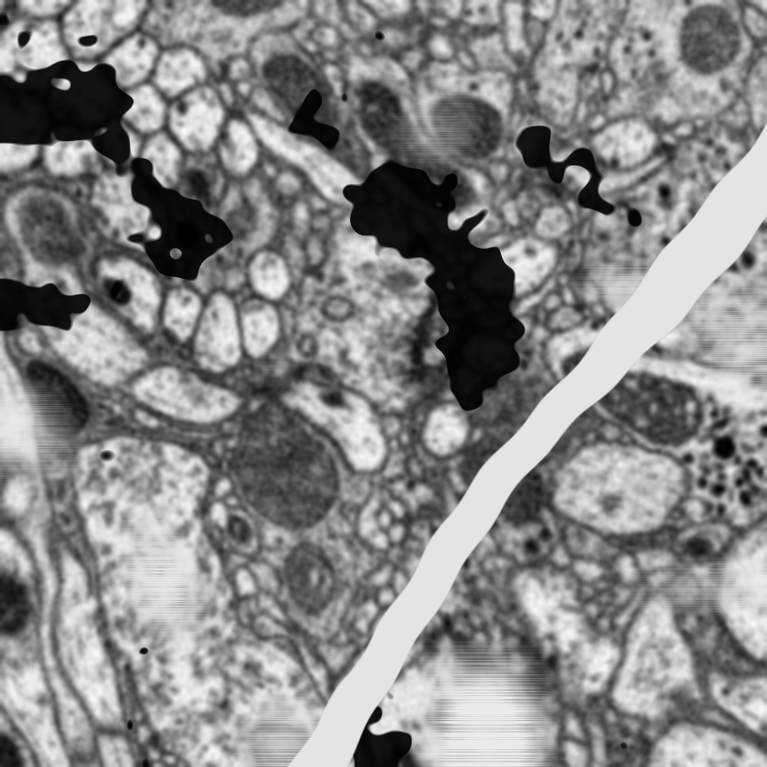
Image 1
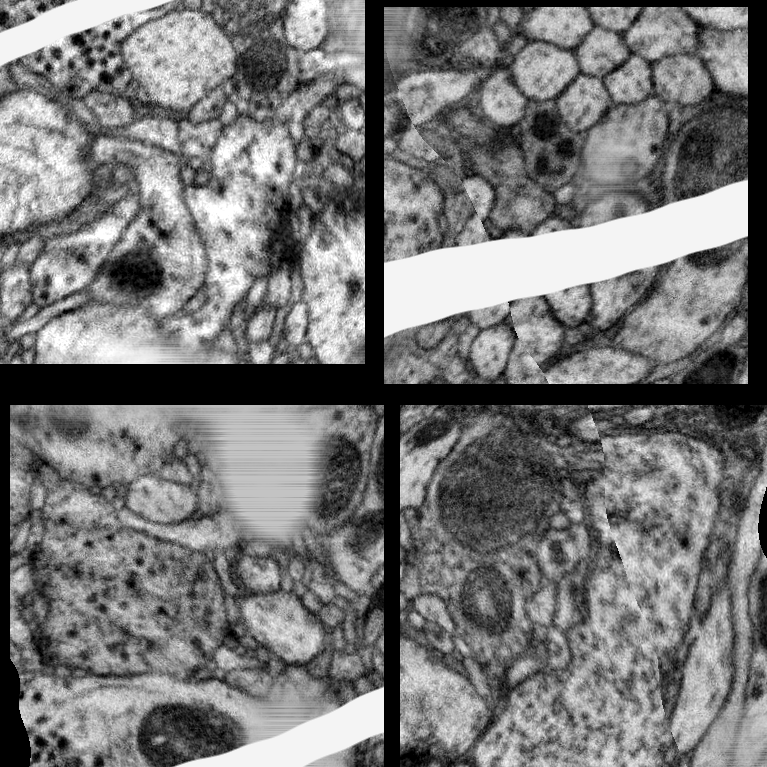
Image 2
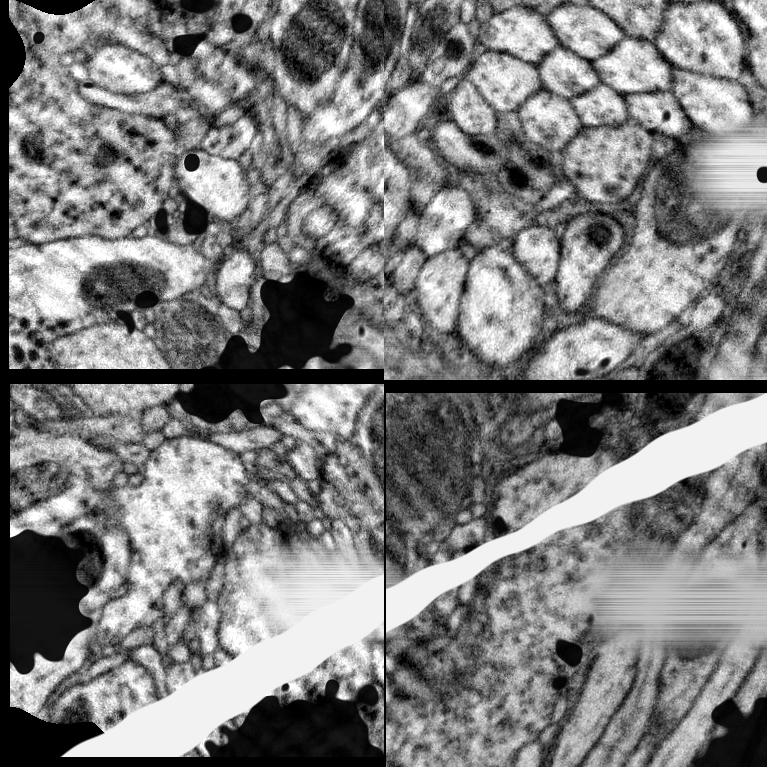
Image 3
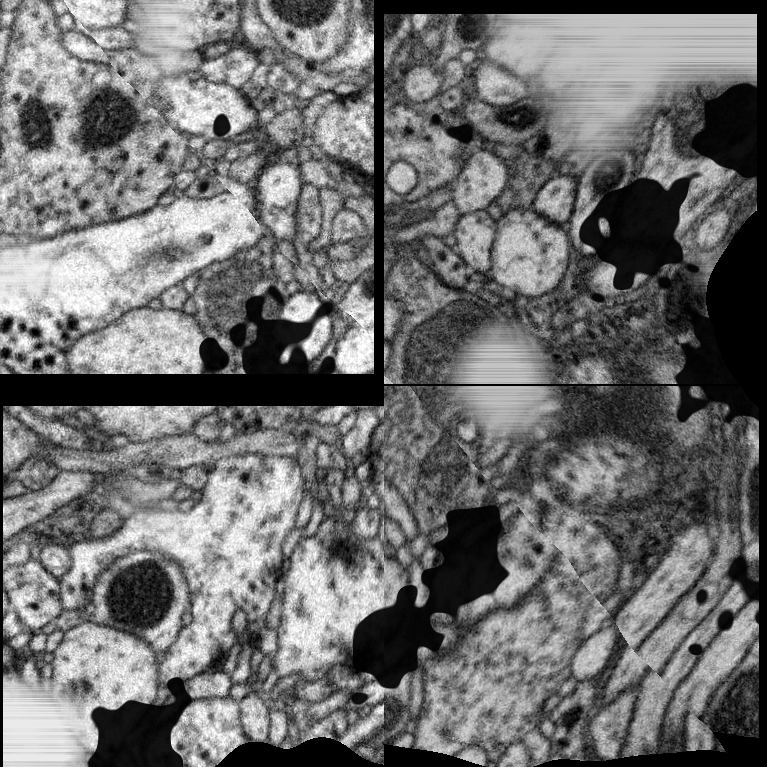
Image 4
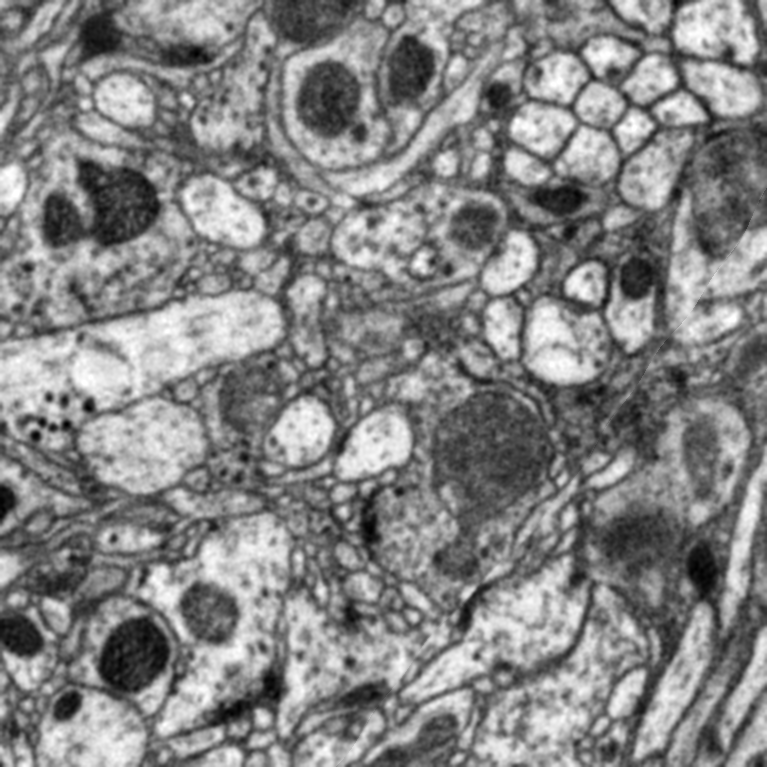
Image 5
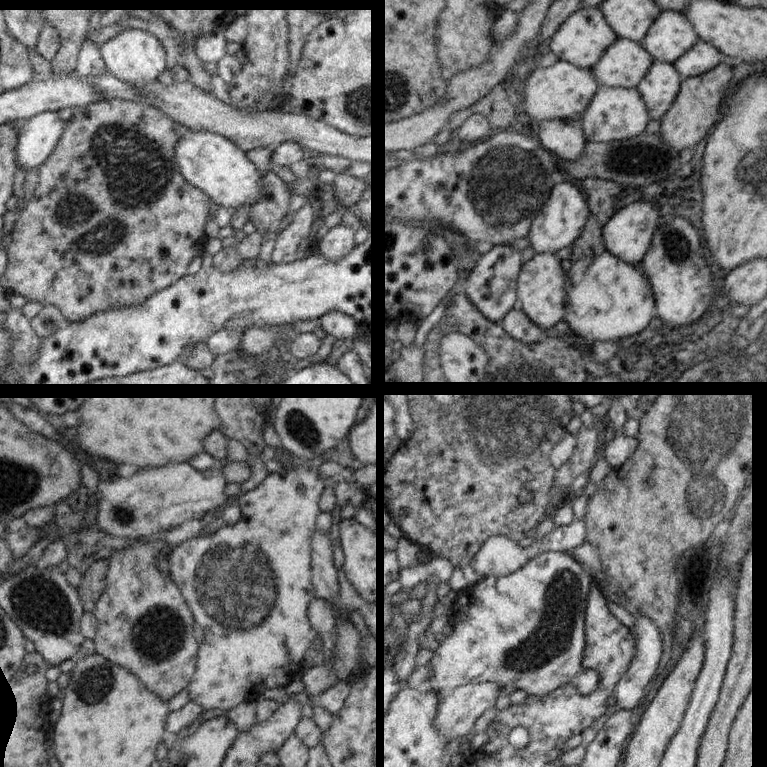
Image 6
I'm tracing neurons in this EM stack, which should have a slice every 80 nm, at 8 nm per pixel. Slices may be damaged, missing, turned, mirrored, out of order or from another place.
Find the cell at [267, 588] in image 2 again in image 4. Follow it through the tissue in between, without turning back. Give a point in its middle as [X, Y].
[235, 69]

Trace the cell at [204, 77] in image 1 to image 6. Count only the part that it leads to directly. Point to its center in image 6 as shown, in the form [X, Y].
[583, 39]

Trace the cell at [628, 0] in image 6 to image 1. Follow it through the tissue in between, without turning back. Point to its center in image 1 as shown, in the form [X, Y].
[131, 62]

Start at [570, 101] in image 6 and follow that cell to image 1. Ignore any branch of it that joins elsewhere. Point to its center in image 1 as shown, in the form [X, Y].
[197, 122]

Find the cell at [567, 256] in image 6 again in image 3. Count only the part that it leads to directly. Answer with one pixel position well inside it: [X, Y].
[501, 215]

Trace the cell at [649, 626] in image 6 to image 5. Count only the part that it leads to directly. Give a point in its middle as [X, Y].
[630, 692]

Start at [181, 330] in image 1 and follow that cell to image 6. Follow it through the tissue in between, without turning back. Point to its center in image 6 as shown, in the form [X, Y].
[627, 236]

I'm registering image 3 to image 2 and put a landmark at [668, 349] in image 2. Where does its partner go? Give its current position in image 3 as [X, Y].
[636, 328]

